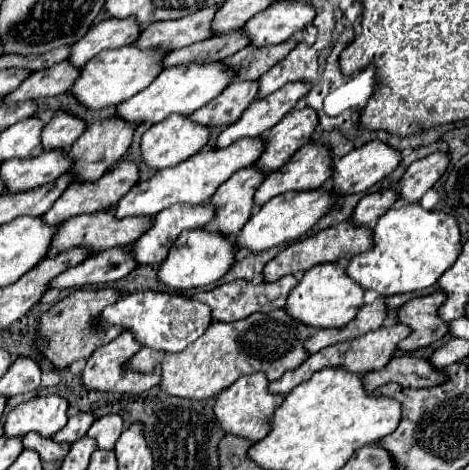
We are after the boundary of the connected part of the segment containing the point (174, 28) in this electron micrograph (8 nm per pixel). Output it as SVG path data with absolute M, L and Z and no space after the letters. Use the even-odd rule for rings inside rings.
M219 5L199 9L181 19L155 21L141 31L141 37L135 41L139 47L163 47L167 51L181 49L185 45L203 41L213 35L211 23Z

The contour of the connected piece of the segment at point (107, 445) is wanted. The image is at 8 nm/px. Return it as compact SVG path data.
M105 415L91 425L87 435L97 441L99 449L113 449L121 433L123 433L123 419L119 415Z

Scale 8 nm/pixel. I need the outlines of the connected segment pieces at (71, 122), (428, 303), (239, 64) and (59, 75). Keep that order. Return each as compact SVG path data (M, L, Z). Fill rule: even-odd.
M59 109L43 129L43 147L67 149L73 145L73 141L77 141L77 137L81 137L85 129L87 129L87 121Z
M433 293L427 297L417 297L405 303L399 309L401 323L409 325L413 331L411 335L399 345L401 351L415 351L423 349L449 333L449 323L439 317L439 307L445 303L445 293Z
M295 39L277 43L277 45L265 45L265 47L247 45L239 53L235 53L233 57L225 59L225 63L229 63L231 67L235 67L237 77L257 81L263 73L267 73L267 69L271 69L273 65L277 65L279 61L283 61L287 57L287 53L295 45L297 45Z
M61 61L49 69L41 69L29 75L13 93L5 97L5 103L19 103L27 99L43 99L43 97L55 97L59 93L65 93L73 87L73 83L79 77L79 71L69 61Z

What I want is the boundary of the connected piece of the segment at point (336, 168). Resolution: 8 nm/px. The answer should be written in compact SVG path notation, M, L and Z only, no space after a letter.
M369 141L353 149L333 165L333 177L327 183L337 195L363 193L387 177L401 161L401 151L383 141Z

